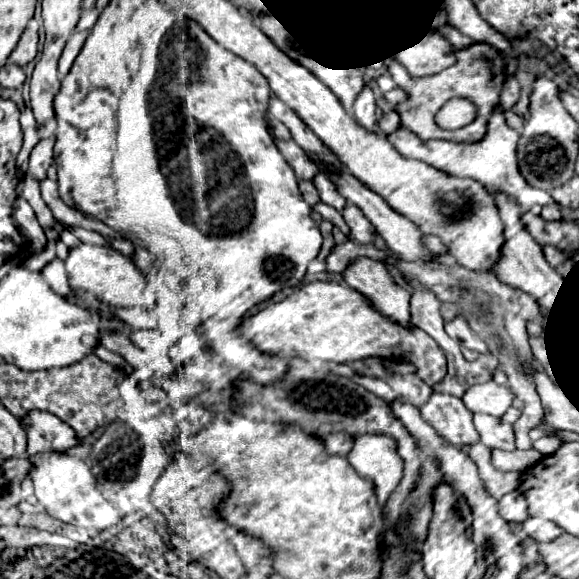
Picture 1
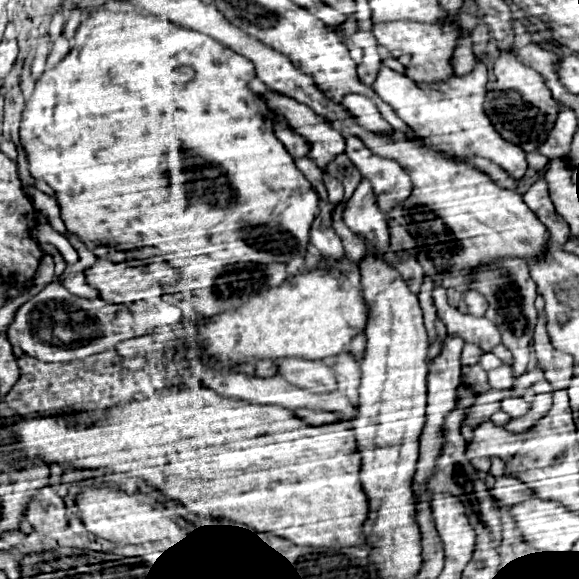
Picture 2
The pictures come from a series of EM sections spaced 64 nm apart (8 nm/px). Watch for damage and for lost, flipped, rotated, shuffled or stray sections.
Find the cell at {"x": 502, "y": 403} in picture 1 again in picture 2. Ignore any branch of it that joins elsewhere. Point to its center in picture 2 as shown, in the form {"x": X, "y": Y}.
{"x": 471, "y": 354}

